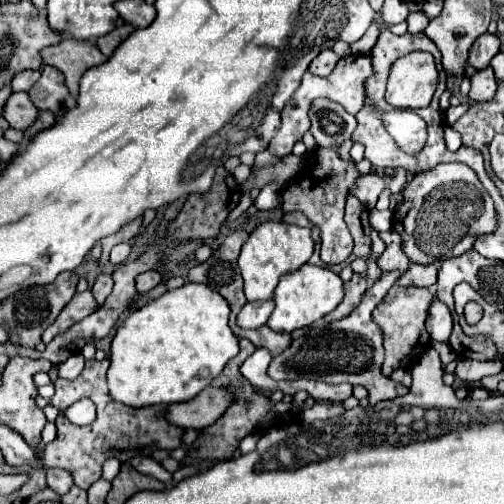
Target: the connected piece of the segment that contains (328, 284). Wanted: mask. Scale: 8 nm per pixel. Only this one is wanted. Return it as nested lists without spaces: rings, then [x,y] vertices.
[[[303,265],[301,269],[287,273],[281,277],[277,289],[275,289],[275,311],[269,317],[269,327],[273,331],[285,331],[291,333],[301,327],[309,327],[317,319],[331,313],[343,299],[343,281],[337,273],[333,273],[327,267],[315,267],[315,265]]]

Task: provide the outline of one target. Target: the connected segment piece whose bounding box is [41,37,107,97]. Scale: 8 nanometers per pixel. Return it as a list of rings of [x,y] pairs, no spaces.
[[[71,37],[59,41],[57,45],[41,49],[41,57],[45,65],[57,67],[65,75],[65,83],[73,97],[79,95],[79,79],[83,77],[83,73],[107,61],[107,57],[99,51],[95,43],[73,41]]]

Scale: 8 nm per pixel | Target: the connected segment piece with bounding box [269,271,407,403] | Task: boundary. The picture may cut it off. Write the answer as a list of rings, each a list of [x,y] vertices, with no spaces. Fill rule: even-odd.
[[[401,271],[383,273],[363,295],[357,309],[345,319],[333,323],[315,323],[303,337],[295,339],[289,349],[277,355],[269,365],[269,377],[275,381],[283,379],[319,379],[325,383],[349,383],[361,385],[369,391],[369,403],[379,403],[385,399],[393,399],[407,393],[407,387],[395,383],[393,379],[381,373],[383,361],[383,345],[381,345],[381,329],[371,319],[371,311],[383,301],[391,283],[401,277]]]

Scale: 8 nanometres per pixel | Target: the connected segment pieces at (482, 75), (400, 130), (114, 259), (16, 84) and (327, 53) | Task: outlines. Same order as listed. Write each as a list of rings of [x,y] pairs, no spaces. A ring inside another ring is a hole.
[[[491,67],[481,69],[481,71],[475,71],[473,77],[471,77],[469,99],[475,101],[475,103],[491,101],[493,95],[495,95],[495,89],[497,89],[497,83],[495,83],[495,75],[493,75],[493,69]]]
[[[385,111],[385,129],[397,141],[397,147],[409,155],[417,155],[427,141],[427,125],[413,111]]]
[[[119,243],[119,245],[115,245],[115,247],[111,249],[111,263],[113,263],[113,265],[125,263],[127,257],[129,257],[129,253],[131,253],[131,245],[129,245],[129,243]]]
[[[25,71],[25,73],[17,73],[17,77],[13,77],[11,87],[13,91],[29,91],[37,81],[39,81],[41,73],[39,71]]]
[[[325,49],[325,51],[321,51],[321,53],[313,59],[313,63],[309,65],[309,71],[311,71],[313,75],[327,77],[327,75],[333,71],[333,67],[337,65],[337,61],[339,61],[339,57],[337,57],[331,49]]]

